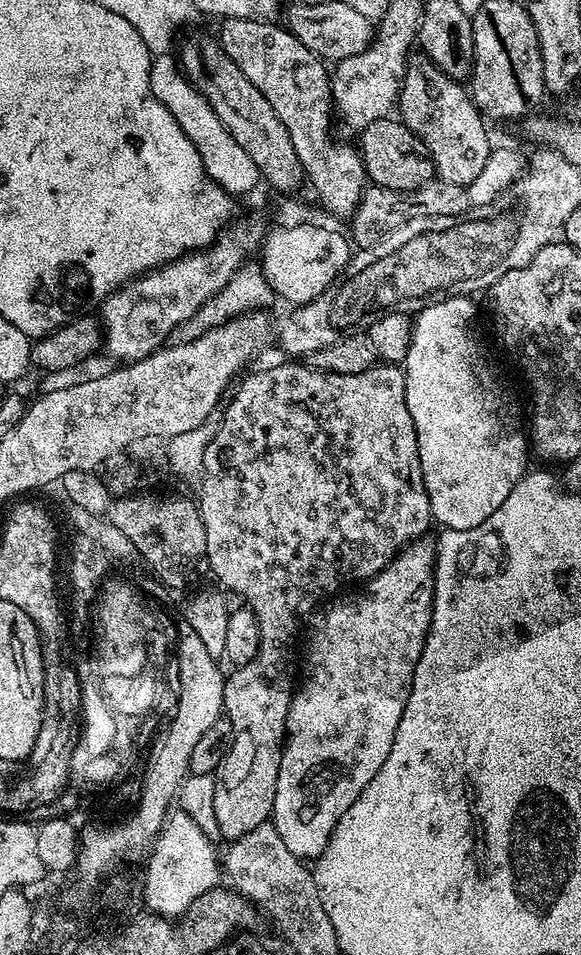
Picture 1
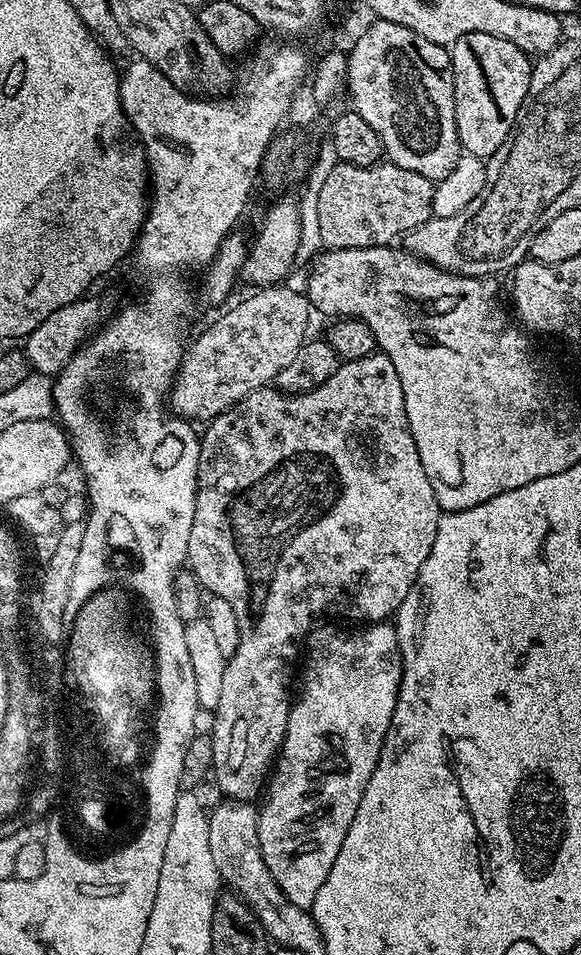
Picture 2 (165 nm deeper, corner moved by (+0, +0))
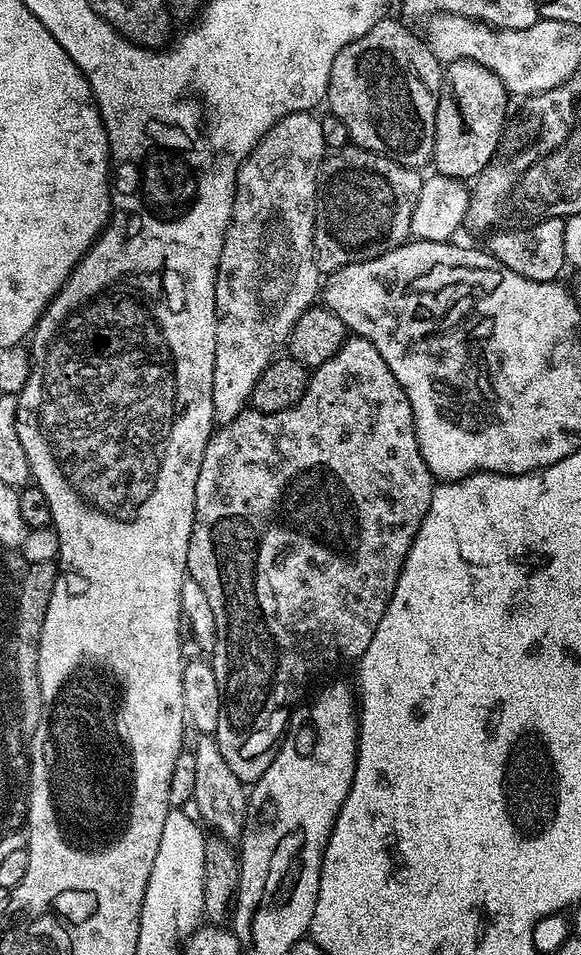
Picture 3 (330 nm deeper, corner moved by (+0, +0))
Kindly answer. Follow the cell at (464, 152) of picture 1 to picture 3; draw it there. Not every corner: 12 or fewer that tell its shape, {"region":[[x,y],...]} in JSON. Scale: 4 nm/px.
{"region":[[379,20],[330,66],[355,147],[432,164],[442,65]]}

